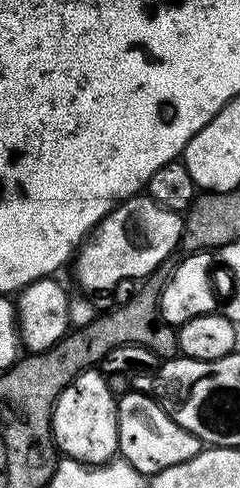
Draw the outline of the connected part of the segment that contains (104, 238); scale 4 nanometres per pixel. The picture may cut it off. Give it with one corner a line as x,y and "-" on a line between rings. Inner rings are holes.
134,197
116,204
75,252
71,268
77,274
80,290
85,293
109,291
128,279
151,274
173,250
178,250
182,230
183,219
178,212
163,209
148,197

